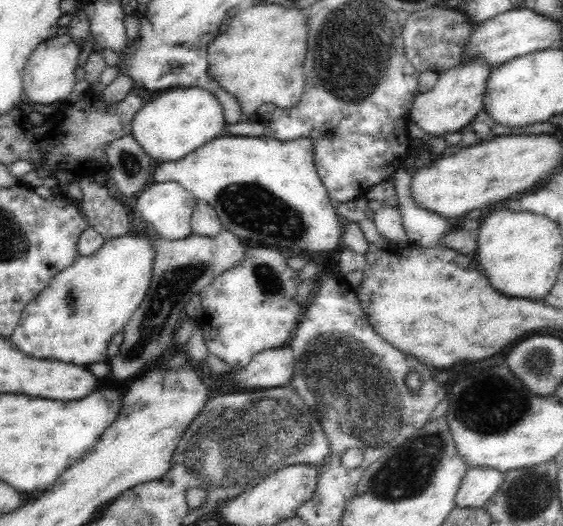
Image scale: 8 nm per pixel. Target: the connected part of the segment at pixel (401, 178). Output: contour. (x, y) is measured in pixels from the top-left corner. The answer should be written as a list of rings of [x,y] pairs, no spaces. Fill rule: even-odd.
[[[404,166],[394,172],[392,179],[400,186],[399,211],[403,218],[409,244],[424,248],[445,246],[445,244],[441,244],[441,238],[446,231],[450,231],[448,219],[416,205],[410,195],[411,175]]]

